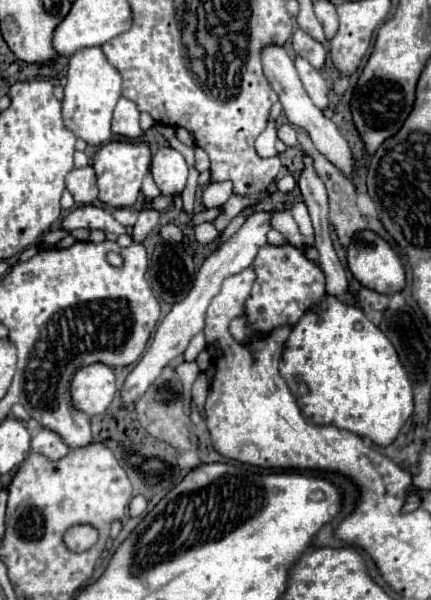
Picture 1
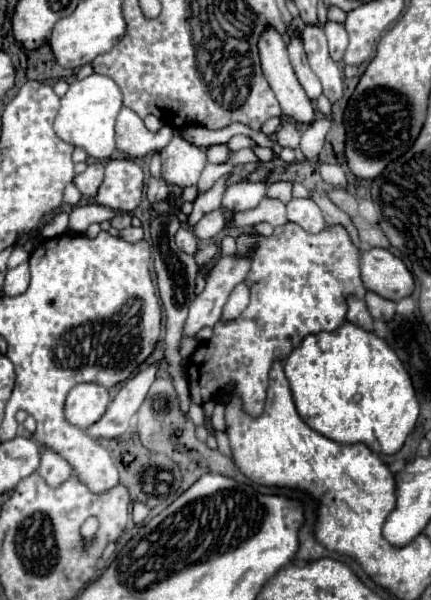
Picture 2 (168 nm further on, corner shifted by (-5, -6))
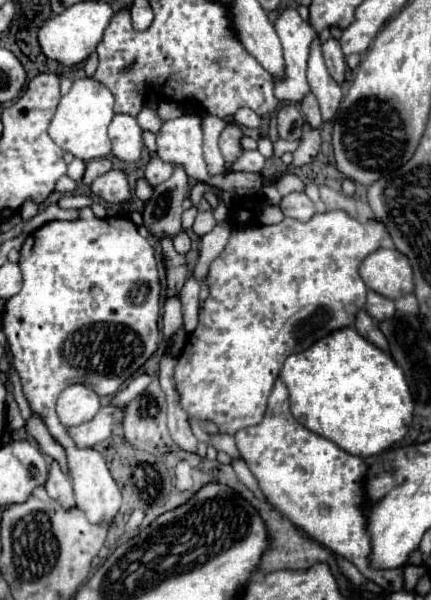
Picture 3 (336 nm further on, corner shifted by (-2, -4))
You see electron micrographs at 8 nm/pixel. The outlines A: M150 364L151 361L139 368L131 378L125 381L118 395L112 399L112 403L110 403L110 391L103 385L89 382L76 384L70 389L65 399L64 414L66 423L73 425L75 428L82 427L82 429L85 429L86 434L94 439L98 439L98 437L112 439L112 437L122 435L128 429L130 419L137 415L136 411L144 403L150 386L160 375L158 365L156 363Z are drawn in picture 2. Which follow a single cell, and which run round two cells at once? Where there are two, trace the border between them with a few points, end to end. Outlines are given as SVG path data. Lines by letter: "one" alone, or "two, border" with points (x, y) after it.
A: two, border (110, 403), (103, 414), (85, 430)

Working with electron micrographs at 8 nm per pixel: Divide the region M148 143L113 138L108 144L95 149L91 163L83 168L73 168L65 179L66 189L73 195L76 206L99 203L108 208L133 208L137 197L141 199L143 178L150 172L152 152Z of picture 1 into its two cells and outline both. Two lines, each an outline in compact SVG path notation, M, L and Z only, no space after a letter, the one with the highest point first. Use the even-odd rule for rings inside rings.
M113 138L108 144L95 149L91 155L92 168L96 174L98 187L97 203L108 208L133 208L137 197L141 199L143 178L150 172L152 152L148 143Z
M91 163L83 168L71 169L67 173L65 185L73 195L76 206L97 203L98 187L96 174Z

